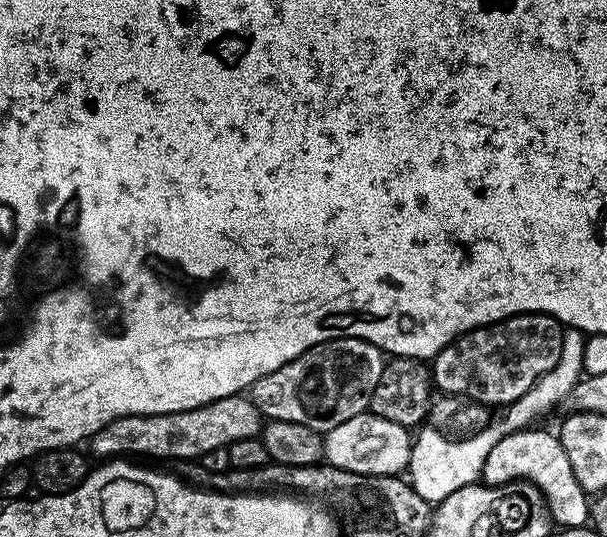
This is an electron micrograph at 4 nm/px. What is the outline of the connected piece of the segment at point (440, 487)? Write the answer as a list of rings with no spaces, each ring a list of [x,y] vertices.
[[[568,328],[563,335],[563,346],[561,347],[561,359],[557,359],[557,363],[553,363],[553,367],[549,371],[545,371],[545,375],[541,375],[541,379],[537,379],[537,383],[525,395],[521,395],[521,399],[517,399],[513,404],[506,408],[503,418],[500,421],[492,420],[490,423],[474,430],[470,435],[463,435],[460,441],[454,441],[451,437],[446,437],[444,430],[439,427],[423,427],[414,434],[411,443],[411,463],[409,466],[409,480],[411,486],[417,491],[417,495],[421,495],[421,499],[432,503],[444,501],[449,495],[453,495],[453,491],[457,491],[466,485],[476,484],[482,478],[483,468],[485,467],[485,459],[489,459],[489,451],[493,451],[493,447],[497,447],[497,443],[507,433],[517,433],[520,429],[526,429],[538,419],[542,413],[547,413],[555,404],[566,402],[568,394],[573,391],[573,387],[584,376],[583,371],[583,342],[585,334],[580,329]]]

